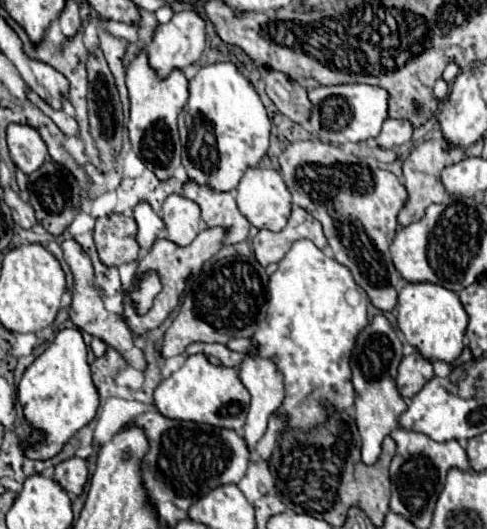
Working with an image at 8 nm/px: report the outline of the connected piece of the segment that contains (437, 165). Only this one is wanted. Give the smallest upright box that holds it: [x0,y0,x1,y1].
[399,137,465,225]

